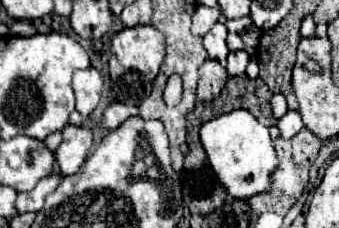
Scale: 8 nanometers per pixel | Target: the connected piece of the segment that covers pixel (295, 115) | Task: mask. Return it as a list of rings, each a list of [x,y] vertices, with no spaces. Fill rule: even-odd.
[[[287,112],[279,122],[277,122],[279,130],[281,130],[281,138],[293,138],[301,128],[303,128],[303,120],[299,112]]]

